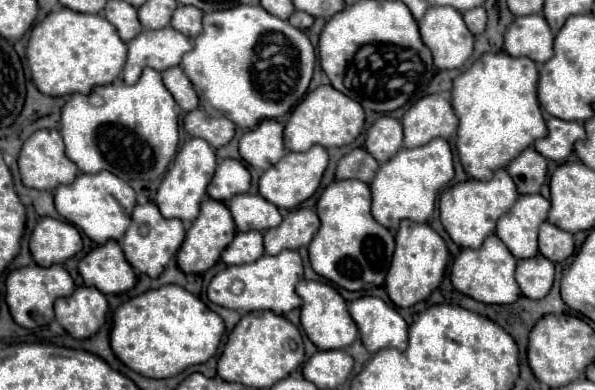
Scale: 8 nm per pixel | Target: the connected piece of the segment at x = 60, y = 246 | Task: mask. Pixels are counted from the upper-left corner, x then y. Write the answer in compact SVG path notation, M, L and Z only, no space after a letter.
M42 218L30 236L30 254L38 266L64 264L82 250L80 232L62 220Z

